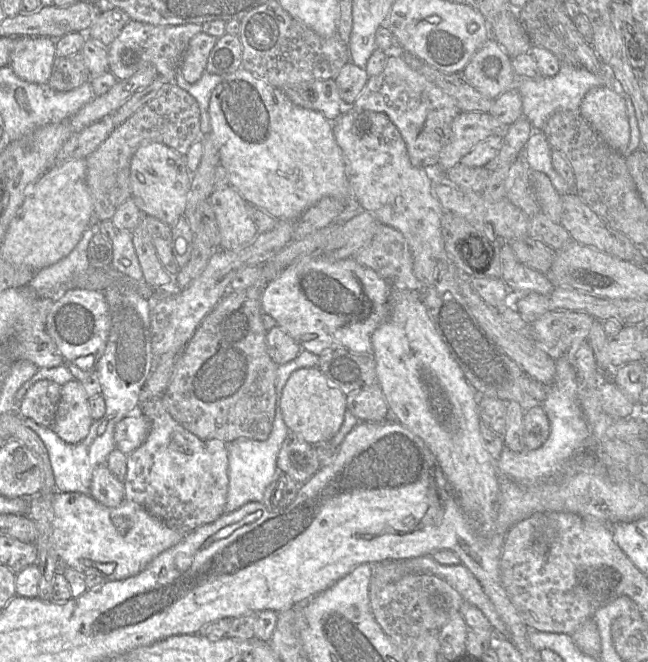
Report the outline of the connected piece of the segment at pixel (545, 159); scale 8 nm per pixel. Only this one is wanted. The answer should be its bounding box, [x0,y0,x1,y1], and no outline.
[523,131,574,195]

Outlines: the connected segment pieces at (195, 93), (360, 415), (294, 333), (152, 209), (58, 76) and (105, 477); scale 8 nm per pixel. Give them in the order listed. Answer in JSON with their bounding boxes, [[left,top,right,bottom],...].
[[174,71,223,134],[346,384,392,422],[261,256,392,356],[130,142,192,226],[48,52,91,92],[90,464,125,507]]

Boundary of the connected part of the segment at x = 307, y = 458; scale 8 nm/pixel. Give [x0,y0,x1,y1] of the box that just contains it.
[277,432,320,485]

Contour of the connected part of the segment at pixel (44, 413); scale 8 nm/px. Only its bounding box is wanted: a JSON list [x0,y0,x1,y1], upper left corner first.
[16,380,61,427]

